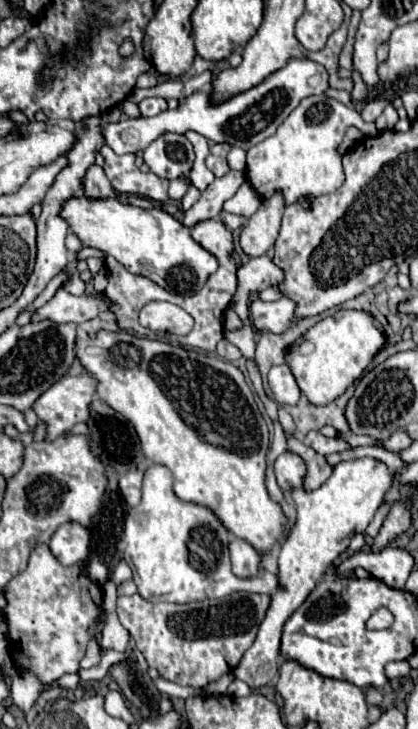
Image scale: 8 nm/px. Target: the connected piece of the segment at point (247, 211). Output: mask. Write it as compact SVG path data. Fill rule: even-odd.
M243 183L239 191L223 203L223 211L245 219L249 219L259 207L261 207L261 201L257 201L257 195L253 193L253 189L249 189L249 183Z

